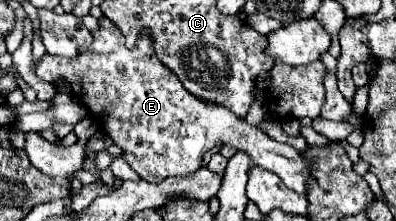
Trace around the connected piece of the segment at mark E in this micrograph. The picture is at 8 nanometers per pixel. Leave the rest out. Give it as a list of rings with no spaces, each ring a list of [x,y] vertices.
[[[102,18],[98,20],[98,30],[92,32],[92,46],[88,52],[82,52],[80,56],[68,60],[62,56],[44,54],[36,64],[36,76],[50,84],[62,84],[66,86],[72,96],[76,96],[92,114],[92,118],[102,126],[102,132],[122,150],[122,158],[130,164],[132,170],[136,170],[146,182],[162,182],[168,176],[186,176],[196,172],[202,166],[202,158],[208,150],[212,150],[218,144],[232,144],[234,148],[246,152],[254,166],[266,168],[282,178],[288,188],[298,192],[300,196],[308,194],[308,180],[310,180],[310,160],[292,148],[290,144],[276,142],[268,138],[262,130],[256,126],[250,126],[244,118],[234,116],[224,108],[222,104],[208,104],[206,100],[200,100],[198,96],[190,96],[186,88],[182,88],[180,80],[174,72],[170,72],[160,60],[156,58],[156,52],[152,48],[152,36],[148,28],[140,32],[140,40],[136,42],[136,48],[126,48],[124,36],[112,20]]]

